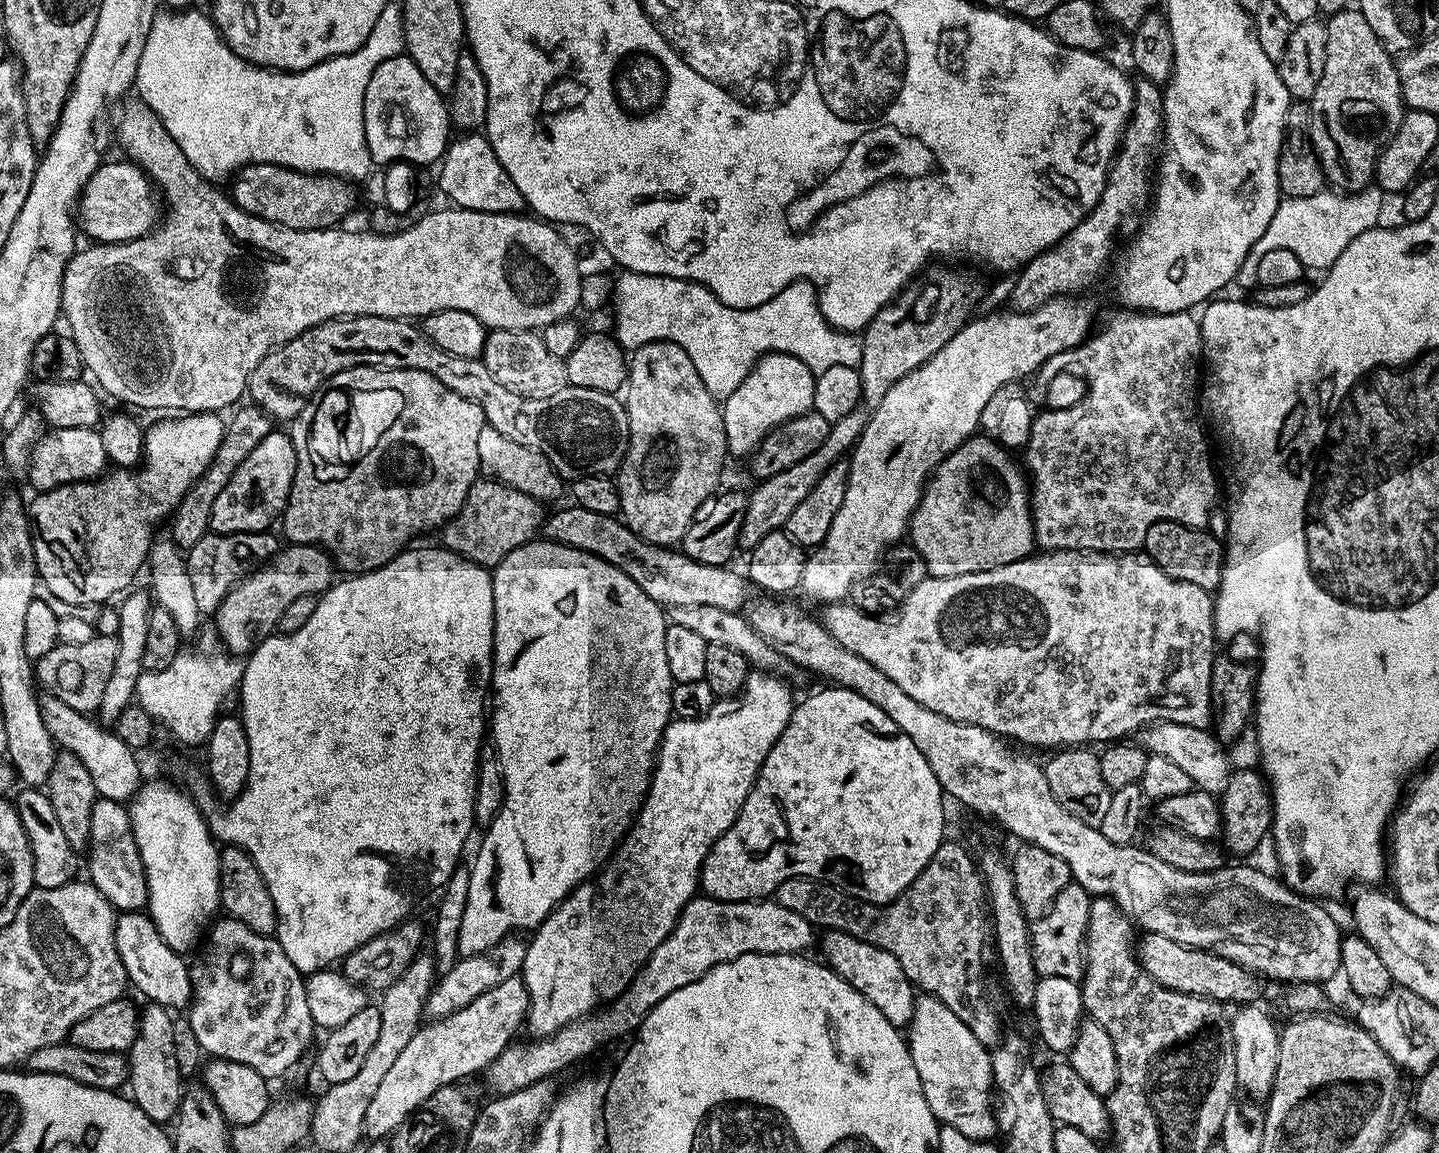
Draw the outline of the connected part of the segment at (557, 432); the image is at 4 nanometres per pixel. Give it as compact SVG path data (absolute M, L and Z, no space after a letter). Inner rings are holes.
M345 316L339 320L322 322L310 330L298 334L298 338L294 338L290 342L278 346L274 351L268 352L266 358L262 358L262 362L258 362L258 366L254 366L254 370L248 379L247 399L255 404L257 408L261 408L267 416L271 416L273 421L280 422L280 420L285 420L285 422L291 422L304 409L306 398L311 398L315 392L319 392L325 380L329 380L331 376L338 374L342 370L350 370L351 368L409 368L410 370L422 370L426 374L438 378L438 382L442 382L442 386L446 386L446 390L454 390L454 394L462 394L462 398L470 398L470 402L482 406L482 414L487 427L498 430L498 434L506 434L506 438L510 438L514 442L518 442L522 446L542 454L551 462L554 470L565 481L571 482L583 476L606 476L615 473L619 469L620 463L624 460L624 455L628 449L628 409L625 401L619 395L611 392L599 392L598 390L582 390L581 388L569 386L558 390L558 394L550 394L550 398L526 398L525 396L519 396L514 394L514 390L506 390L506 386L501 386L500 383L494 382L494 377L490 375L490 370L486 370L483 359L458 358L458 354L446 354L446 350L442 350L438 346L434 346L434 342L430 342L430 338L424 332L423 327L416 325L415 328L412 324L415 323L411 319L394 316Z

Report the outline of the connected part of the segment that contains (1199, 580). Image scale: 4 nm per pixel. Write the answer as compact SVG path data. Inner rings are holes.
M1169 520L1154 522L1154 526L1150 526L1150 530L1146 530L1142 551L1166 575L1178 582L1190 582L1190 586L1202 586L1202 590L1211 593L1215 593L1216 589L1220 587L1226 548L1222 541L1211 536L1203 528L1191 528Z

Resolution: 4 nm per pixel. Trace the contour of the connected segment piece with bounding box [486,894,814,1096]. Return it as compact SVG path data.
M703 894L697 895L682 910L674 930L654 950L651 958L632 981L627 990L595 1014L584 1016L562 1027L553 1036L529 1039L529 1044L513 1042L486 1070L488 1084L493 1093L505 1096L514 1090L522 1090L539 1080L555 1077L555 1072L587 1058L603 1044L619 1036L635 1033L650 1010L662 1002L674 990L698 982L714 966L730 962L747 952L766 954L804 954L812 944L814 929L806 918L786 910L786 906L771 899L763 900L713 900Z

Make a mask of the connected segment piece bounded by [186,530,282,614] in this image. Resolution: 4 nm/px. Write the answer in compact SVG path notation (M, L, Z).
M268 530L235 532L234 534L209 531L208 535L202 538L202 542L198 542L198 546L187 549L186 559L190 570L190 583L192 583L201 614L215 614L219 604L241 577L271 560L277 552L281 551L281 541L279 539L276 541L271 536L272 534Z

